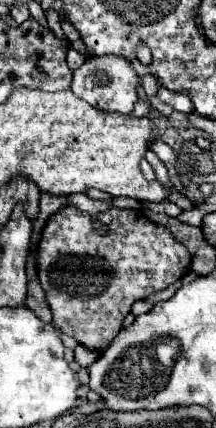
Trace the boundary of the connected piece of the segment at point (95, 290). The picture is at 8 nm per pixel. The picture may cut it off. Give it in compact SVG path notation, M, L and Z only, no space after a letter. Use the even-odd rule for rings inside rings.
M64 206L54 216L48 218L38 244L38 274L40 284L44 286L46 292L46 302L54 316L54 324L64 334L72 336L82 346L96 352L102 352L104 348L110 346L110 342L120 332L120 322L124 320L124 316L130 314L132 304L136 300L148 298L150 294L178 282L184 274L188 274L190 262L192 256L188 248L180 240L176 240L166 226L156 226L148 222L140 210L110 208L106 212L90 216L88 212L78 210L76 206ZM94 218L110 228L106 236L94 232L92 228Z

